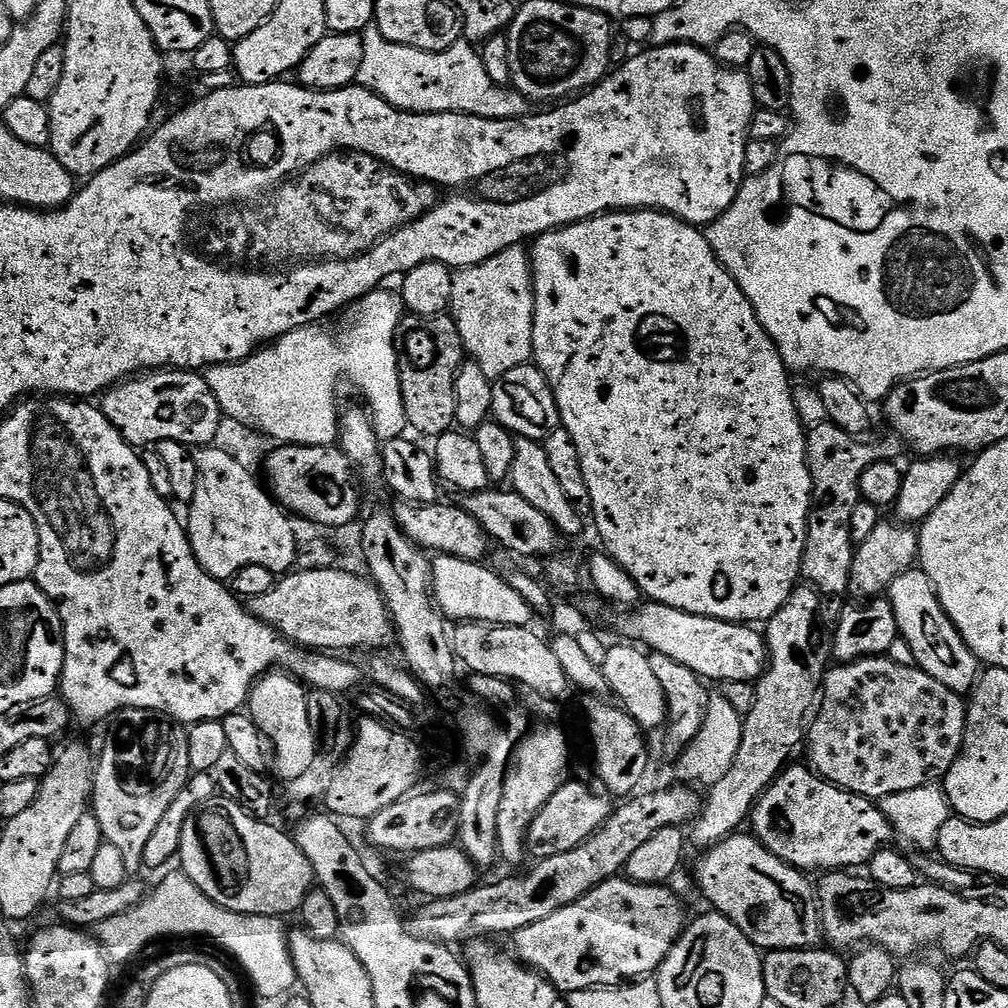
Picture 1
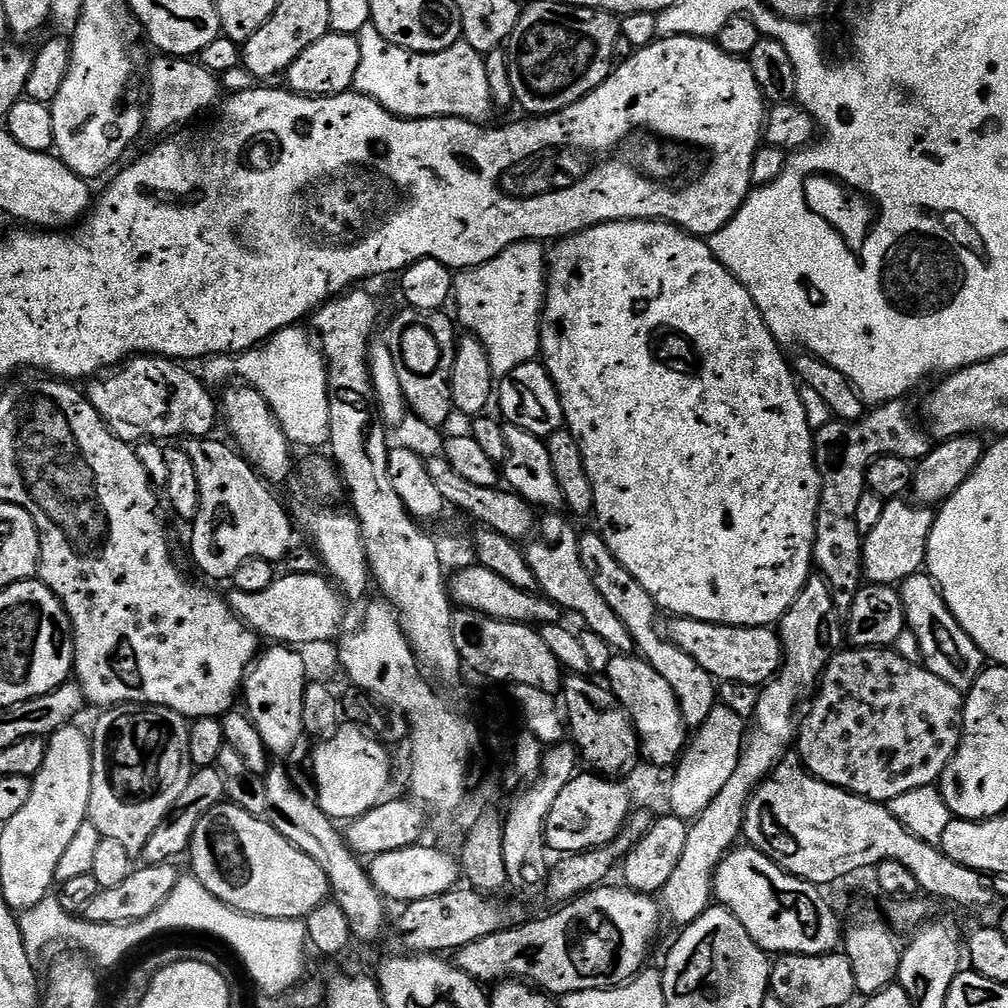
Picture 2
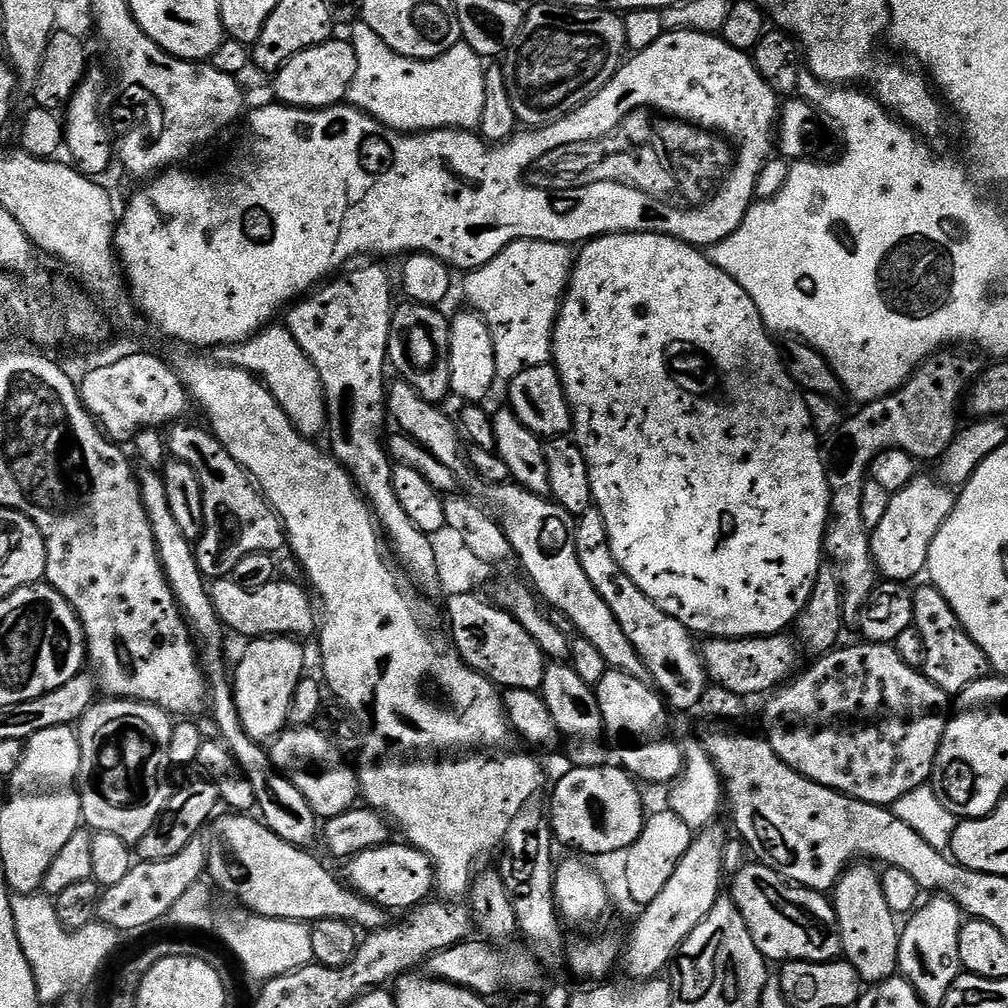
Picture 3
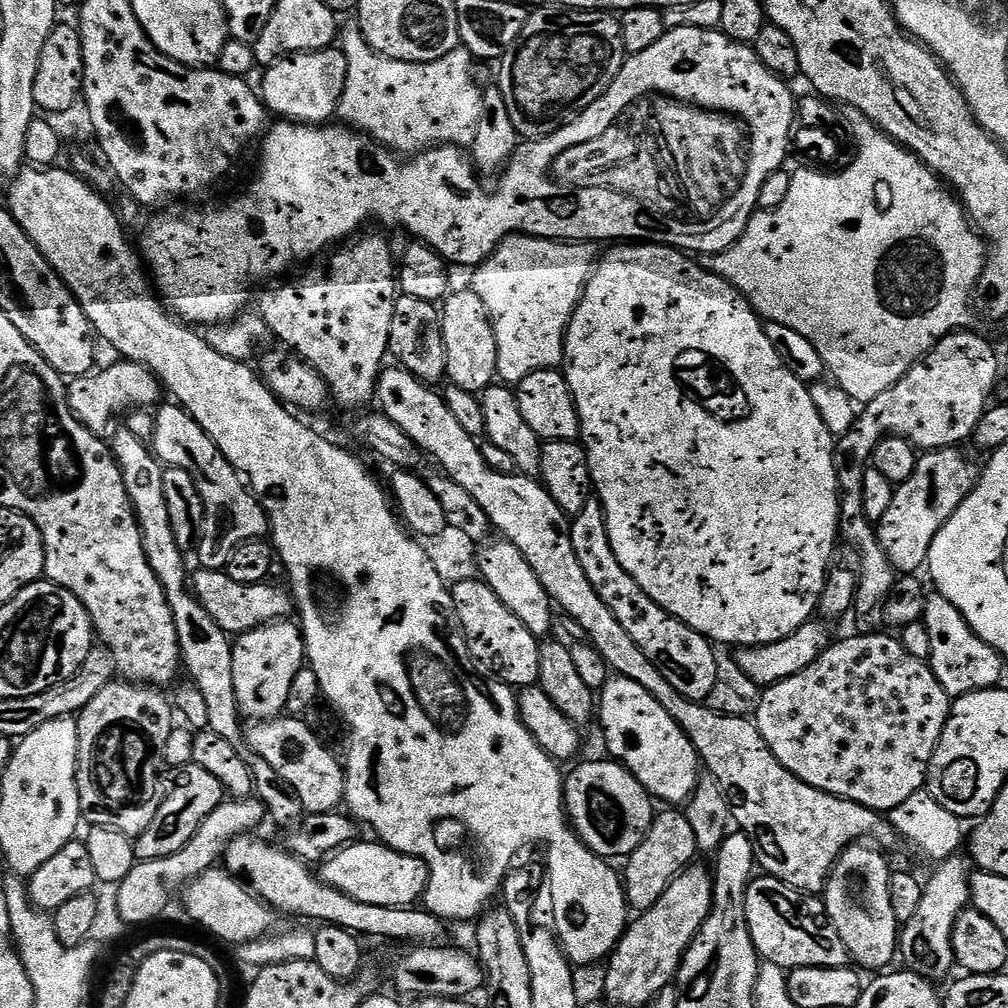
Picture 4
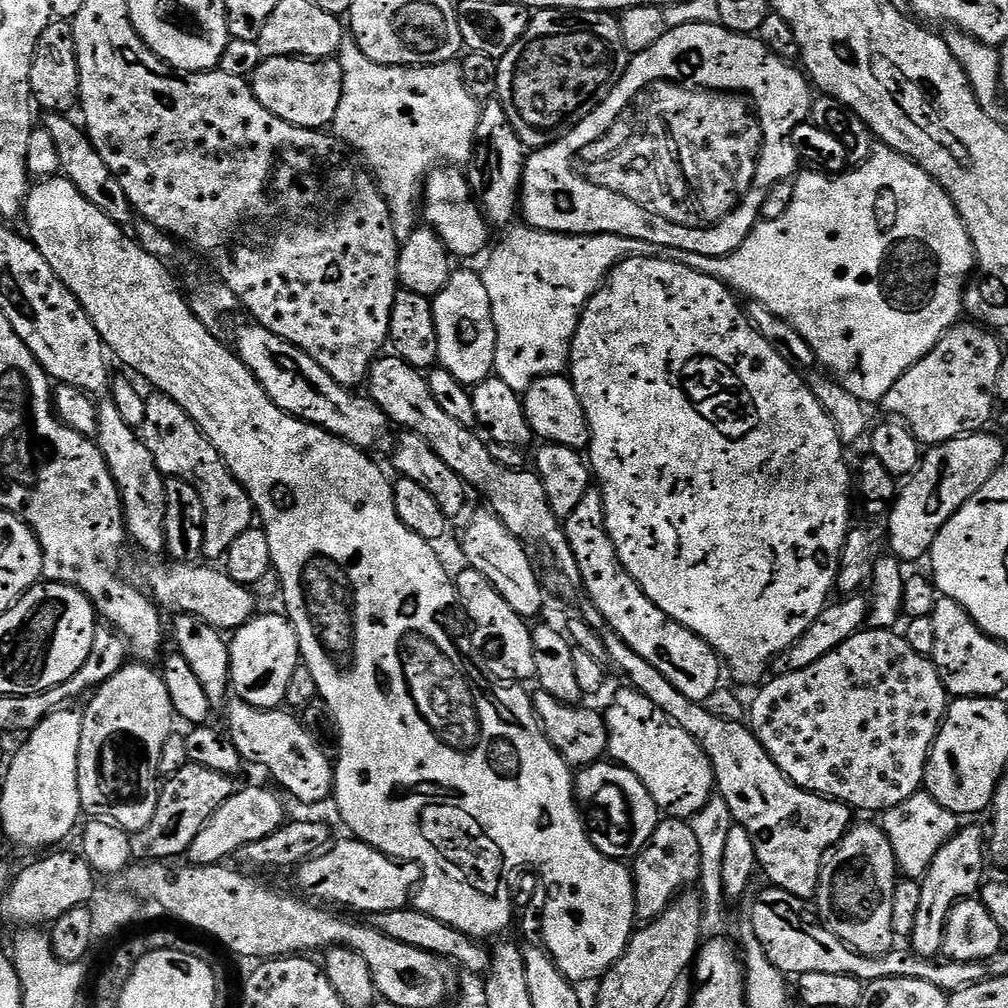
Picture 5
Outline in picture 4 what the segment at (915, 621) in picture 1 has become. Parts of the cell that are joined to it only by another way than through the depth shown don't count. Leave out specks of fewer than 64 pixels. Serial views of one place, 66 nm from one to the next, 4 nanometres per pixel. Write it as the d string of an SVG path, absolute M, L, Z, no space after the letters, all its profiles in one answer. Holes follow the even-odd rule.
M938 591L928 596L924 607L924 625L930 634L930 663L938 682L948 691L948 695L955 698L965 696L978 690L997 687L1004 676L1006 661L994 651L989 644L982 642L978 634L962 618L958 606L950 602Z

